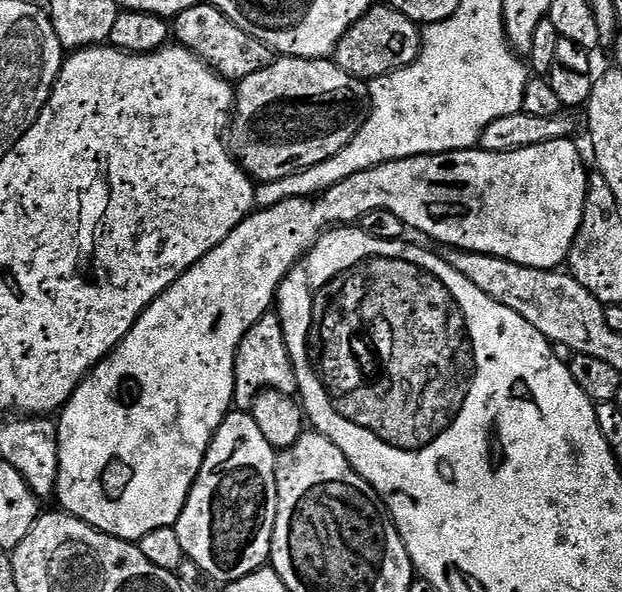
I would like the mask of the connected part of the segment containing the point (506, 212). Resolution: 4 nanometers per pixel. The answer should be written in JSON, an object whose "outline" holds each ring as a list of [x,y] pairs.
{"outline":[[[564,137],[563,139],[555,139],[554,141],[548,141],[542,145],[532,145],[531,147],[523,147],[522,149],[516,149],[510,153],[492,153],[486,149],[480,147],[474,147],[472,149],[459,149],[456,153],[428,153],[422,157],[408,157],[407,159],[399,159],[398,161],[389,161],[385,165],[376,165],[371,167],[367,171],[359,171],[355,175],[351,175],[347,179],[343,179],[343,183],[339,183],[335,187],[331,187],[326,193],[320,194],[312,199],[308,197],[296,197],[295,199],[287,199],[283,203],[279,203],[275,207],[270,209],[257,209],[249,214],[243,223],[239,223],[239,227],[235,231],[231,231],[231,235],[227,235],[227,239],[223,239],[223,243],[219,243],[219,247],[215,247],[207,255],[203,255],[203,259],[199,259],[188,271],[178,279],[174,285],[167,291],[163,291],[163,295],[159,295],[155,300],[150,303],[149,306],[143,311],[143,315],[136,323],[131,327],[131,331],[124,339],[117,345],[117,348],[113,350],[109,356],[102,359],[96,367],[91,370],[90,373],[79,383],[79,387],[71,395],[71,399],[60,410],[59,416],[56,418],[57,423],[57,442],[59,443],[59,479],[57,480],[57,491],[55,494],[56,500],[61,500],[60,508],[64,512],[69,513],[72,517],[78,517],[83,523],[87,523],[91,527],[95,527],[100,533],[106,533],[112,537],[117,537],[121,541],[131,541],[134,543],[140,543],[143,539],[143,535],[151,535],[151,531],[159,531],[159,527],[173,527],[176,526],[179,515],[183,511],[183,507],[187,503],[189,498],[189,492],[191,487],[195,483],[195,479],[199,475],[199,471],[203,467],[203,459],[207,455],[209,450],[209,444],[213,442],[213,436],[218,427],[223,423],[223,419],[234,408],[233,392],[235,391],[235,359],[237,358],[237,348],[239,343],[243,339],[243,335],[247,335],[247,331],[251,331],[251,327],[256,323],[264,313],[270,312],[274,308],[277,292],[279,287],[283,283],[283,279],[286,275],[292,271],[297,265],[297,262],[308,253],[312,245],[315,244],[317,238],[322,233],[326,232],[330,227],[349,227],[354,223],[360,222],[363,215],[367,215],[367,211],[375,211],[376,209],[386,209],[392,211],[396,217],[403,219],[406,230],[412,231],[413,229],[417,233],[422,233],[425,237],[430,237],[433,241],[438,241],[438,246],[448,247],[451,249],[466,249],[468,253],[482,253],[483,255],[491,255],[492,257],[498,257],[499,259],[507,259],[511,263],[519,263],[523,267],[535,267],[536,269],[555,269],[560,270],[562,266],[568,262],[569,252],[571,247],[575,243],[575,235],[579,231],[579,227],[583,223],[583,207],[585,206],[585,200],[587,199],[587,191],[589,190],[589,174],[590,170],[585,169],[585,161],[581,158],[581,153],[577,150],[576,140]]]}

